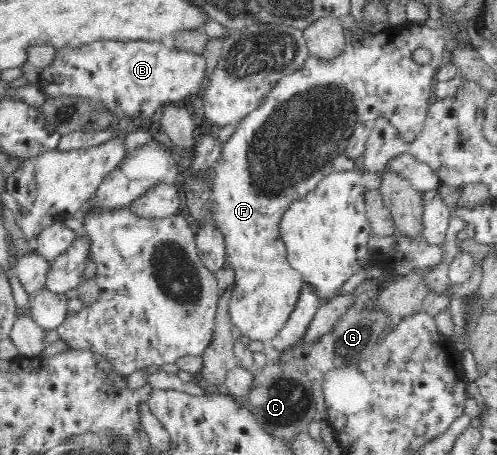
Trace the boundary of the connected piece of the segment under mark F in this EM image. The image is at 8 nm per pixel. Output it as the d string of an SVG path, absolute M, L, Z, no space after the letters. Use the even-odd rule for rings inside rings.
M416 24L388 26L383 32L365 34L362 42L357 42L353 34L347 32L346 40L346 50L337 58L317 60L309 56L301 70L275 84L262 106L234 126L232 134L224 141L221 162L213 168L207 181L195 181L189 176L185 177L187 180L182 176L177 180L189 214L198 221L203 217L213 217L217 229L223 233L226 262L235 272L228 304L230 319L241 334L251 340L267 342L275 338L303 290L303 277L291 268L284 240L279 234L283 214L292 203L303 200L309 192L323 185L329 174L354 170L354 161L363 156L375 120L386 118L403 142L415 140L423 130L430 108L433 76L441 61L448 57L444 51L447 43L445 33ZM419 46L431 52L431 60L427 64L419 64L413 58Z

